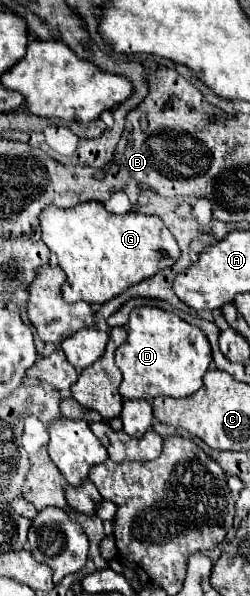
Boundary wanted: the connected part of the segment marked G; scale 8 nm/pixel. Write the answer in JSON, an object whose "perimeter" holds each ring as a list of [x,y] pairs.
{"perimeter":[[[90,202],[90,204],[78,204],[74,208],[66,208],[66,210],[46,208],[42,212],[40,224],[42,224],[42,240],[58,256],[58,264],[68,276],[66,284],[62,286],[62,296],[70,304],[84,300],[90,306],[102,306],[104,302],[110,302],[112,298],[120,296],[130,286],[156,276],[160,270],[174,266],[176,260],[180,258],[180,248],[174,236],[158,216],[146,216],[138,212],[126,212],[118,216],[118,214],[110,214],[98,202]]]}

